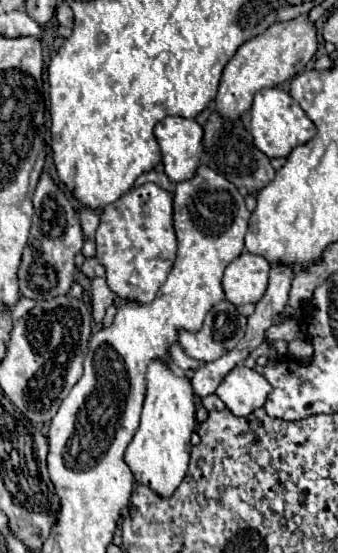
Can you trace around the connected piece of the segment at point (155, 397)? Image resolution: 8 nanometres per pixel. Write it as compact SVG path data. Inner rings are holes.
M153 362L147 368L147 396L141 412L141 426L125 450L125 462L135 482L151 488L157 496L169 498L187 474L191 434L197 426L193 390L189 380L175 366Z

